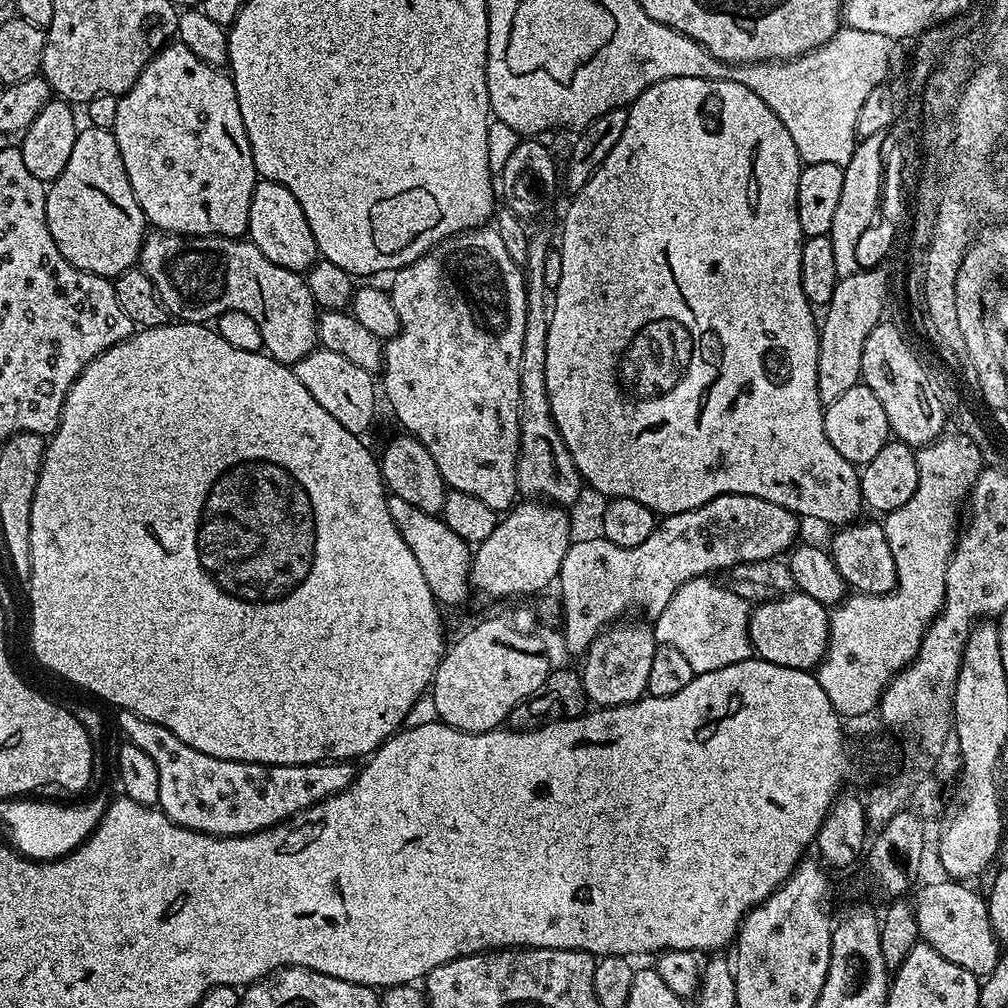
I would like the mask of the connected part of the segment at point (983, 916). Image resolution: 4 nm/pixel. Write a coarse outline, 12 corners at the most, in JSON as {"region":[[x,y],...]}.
{"region":[[940,878],[914,896],[920,940],[978,978],[1002,948],[988,902]]}

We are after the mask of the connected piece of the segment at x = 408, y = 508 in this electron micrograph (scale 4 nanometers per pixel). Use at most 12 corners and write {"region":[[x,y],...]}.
{"region":[[389,495],[437,605],[470,592],[470,544],[439,515]]}

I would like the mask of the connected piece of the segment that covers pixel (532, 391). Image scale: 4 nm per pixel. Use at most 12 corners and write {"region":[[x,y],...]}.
{"region":[[533,231],[522,267],[520,453],[525,497],[571,506],[580,472],[546,394],[546,334],[556,289],[548,236]]}

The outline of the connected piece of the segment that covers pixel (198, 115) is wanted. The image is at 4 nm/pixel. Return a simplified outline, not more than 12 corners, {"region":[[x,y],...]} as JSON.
{"region":[[169,43],[118,99],[153,229],[248,231],[231,75]]}

